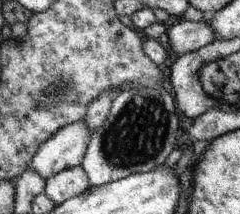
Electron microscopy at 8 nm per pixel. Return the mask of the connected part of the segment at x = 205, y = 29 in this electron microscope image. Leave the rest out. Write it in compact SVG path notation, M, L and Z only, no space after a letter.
M207 19L201 22L184 20L167 30L164 41L172 55L182 55L189 51L197 51L217 40Z

